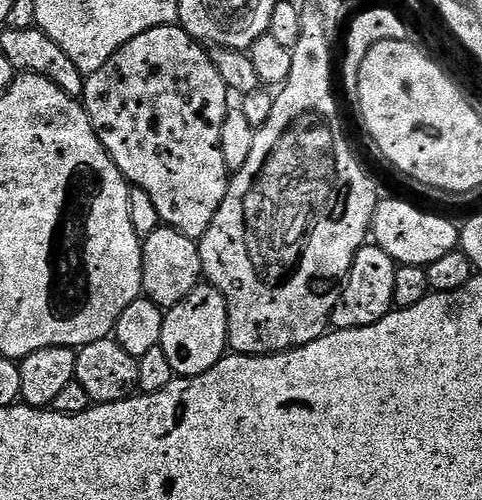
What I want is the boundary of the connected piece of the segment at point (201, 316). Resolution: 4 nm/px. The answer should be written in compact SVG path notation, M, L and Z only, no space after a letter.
M208 282L198 284L183 302L165 312L160 348L167 354L178 377L198 376L211 370L227 355L229 348L229 315L227 302L218 288Z

